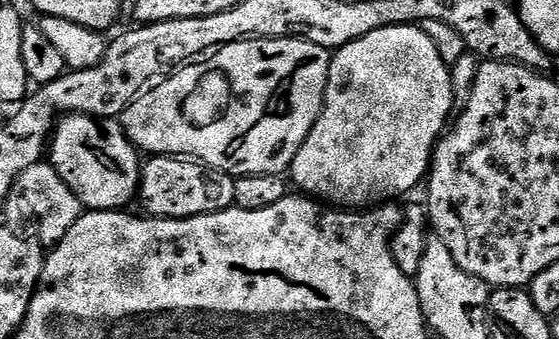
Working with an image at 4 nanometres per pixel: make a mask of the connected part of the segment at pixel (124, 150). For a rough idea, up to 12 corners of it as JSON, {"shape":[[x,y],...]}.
{"shape":[[61,116],[50,164],[85,210],[137,200],[142,157],[119,120]]}

